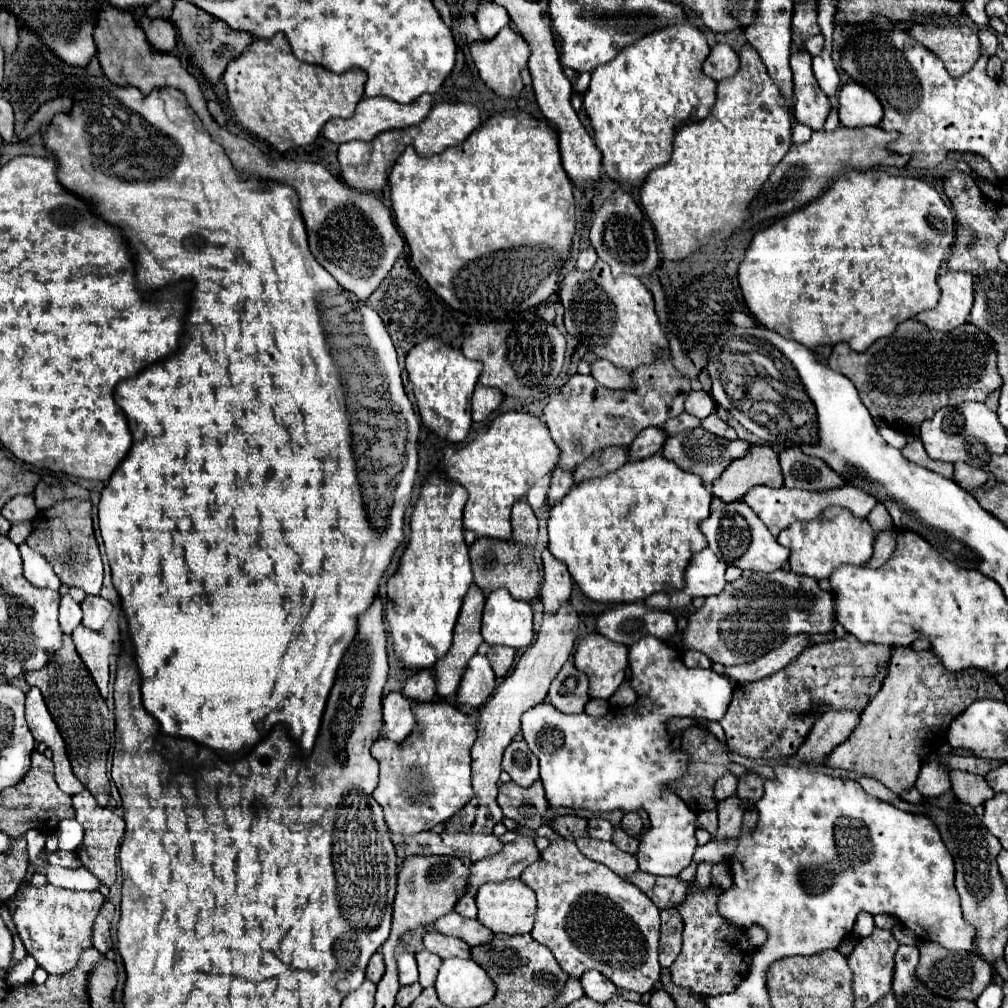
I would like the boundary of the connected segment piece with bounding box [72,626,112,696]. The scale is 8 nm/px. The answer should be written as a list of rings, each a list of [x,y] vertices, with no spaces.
[[[78,626],[72,632],[72,640],[76,644],[76,650],[90,670],[98,690],[102,696],[108,694],[108,666],[110,666],[110,656],[112,656],[112,644],[94,630],[88,630],[84,626]]]

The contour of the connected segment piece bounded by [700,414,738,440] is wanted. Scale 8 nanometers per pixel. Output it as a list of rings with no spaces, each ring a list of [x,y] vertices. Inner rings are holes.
[[[710,414],[708,418],[704,418],[700,426],[706,428],[708,432],[712,432],[712,434],[716,434],[716,436],[722,436],[722,438],[728,438],[728,440],[736,440],[736,438],[738,438],[738,436],[736,436],[736,430],[730,428],[730,426],[728,426],[722,418],[718,418],[716,414]]]

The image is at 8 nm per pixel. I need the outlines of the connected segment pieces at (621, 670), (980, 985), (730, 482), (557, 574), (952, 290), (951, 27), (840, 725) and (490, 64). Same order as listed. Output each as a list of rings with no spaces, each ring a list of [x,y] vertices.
[[[586,634],[574,654],[574,666],[590,680],[592,698],[610,698],[626,678],[628,648],[614,644],[602,634]]]
[[[920,942],[920,966],[918,966],[918,978],[934,992],[944,998],[966,998],[966,1000],[976,1000],[982,990],[992,982],[992,966],[986,964],[978,954],[974,952],[950,952],[942,948],[936,942]]]
[[[752,446],[748,456],[734,460],[720,480],[712,484],[712,494],[724,502],[734,502],[742,500],[754,486],[784,486],[778,454],[772,448]]]
[[[548,548],[542,550],[542,564],[544,564],[544,584],[542,584],[544,612],[556,612],[560,604],[570,598],[572,576],[568,572],[568,566],[556,560]]]
[[[944,272],[938,276],[938,286],[942,296],[938,306],[932,310],[924,310],[916,316],[918,322],[926,322],[934,330],[954,330],[956,326],[968,322],[972,310],[972,292],[974,292],[974,276],[970,272]]]
[[[920,24],[910,28],[912,38],[940,56],[952,76],[966,74],[980,58],[980,38],[964,24]]]
[[[864,708],[852,710],[828,710],[824,712],[812,726],[808,738],[800,746],[796,758],[800,760],[820,760],[828,752],[832,752],[838,744],[842,744],[854,726],[860,722]]]
[[[504,28],[498,32],[498,36],[494,36],[494,40],[488,40],[486,44],[482,42],[470,42],[466,44],[466,50],[470,52],[472,62],[478,68],[480,78],[502,98],[510,98],[510,96],[518,96],[520,90],[524,88],[522,80],[520,80],[520,70],[526,68],[528,56],[530,56],[530,48],[526,44],[526,40],[514,32],[512,28]]]

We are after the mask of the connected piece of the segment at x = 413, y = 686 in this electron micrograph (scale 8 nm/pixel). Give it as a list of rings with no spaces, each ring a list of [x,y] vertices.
[[[416,672],[402,688],[402,696],[412,702],[430,702],[434,698],[434,676],[432,672]]]

